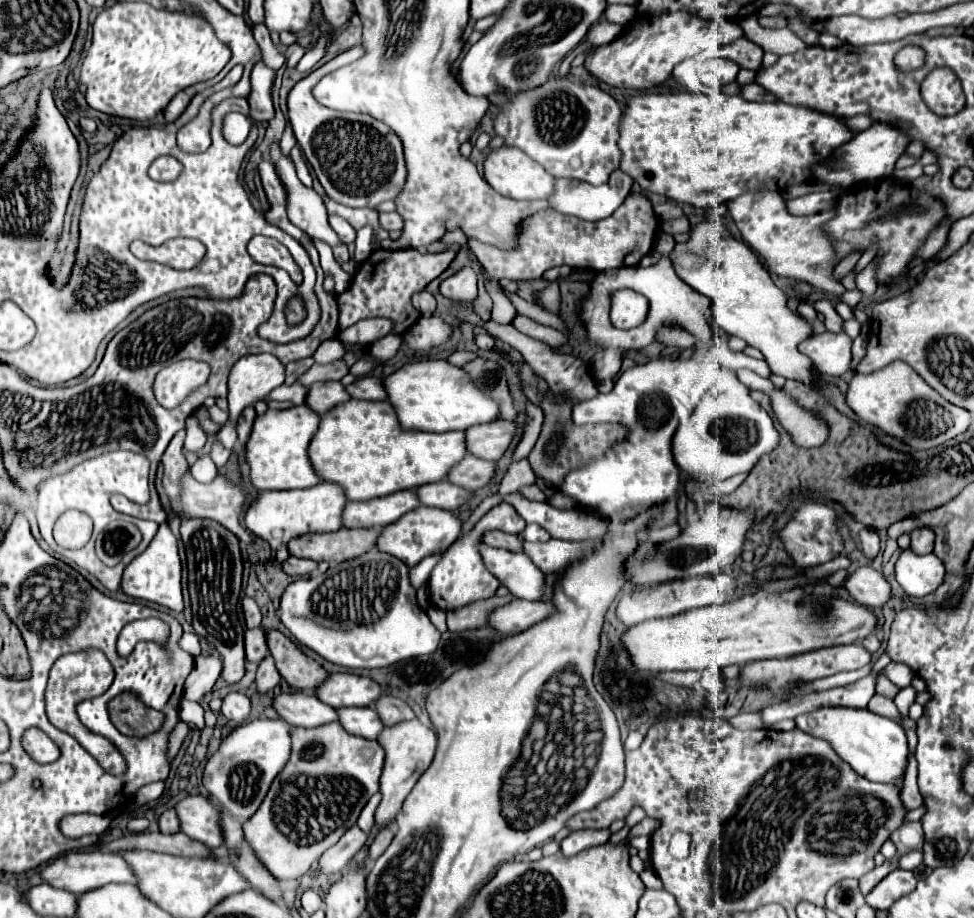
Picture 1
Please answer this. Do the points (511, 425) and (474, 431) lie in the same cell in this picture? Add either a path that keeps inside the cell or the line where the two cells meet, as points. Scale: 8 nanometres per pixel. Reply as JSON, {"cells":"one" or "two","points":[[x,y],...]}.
{"cells":"one","points":[[492,431]]}

